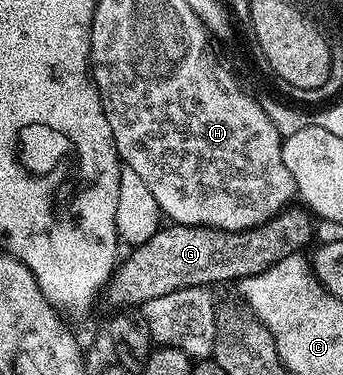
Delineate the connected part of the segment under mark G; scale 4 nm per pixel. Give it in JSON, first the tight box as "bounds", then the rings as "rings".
{"bounds":[105,207,313,311],"rings":[[[288,207],[273,219],[241,231],[174,223],[161,227],[148,242],[134,246],[131,254],[116,264],[105,286],[108,303],[116,305],[119,308],[116,310],[127,311],[130,305],[142,307],[149,299],[178,289],[208,287],[218,281],[239,283],[245,277],[261,275],[261,271],[273,267],[273,263],[281,263],[281,259],[294,253],[303,253],[306,245],[313,241],[312,214],[306,208],[295,208]]]}

